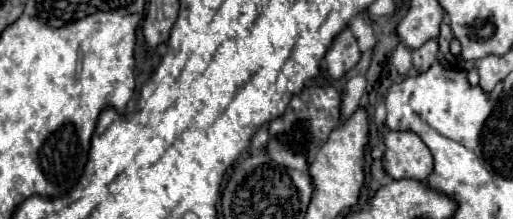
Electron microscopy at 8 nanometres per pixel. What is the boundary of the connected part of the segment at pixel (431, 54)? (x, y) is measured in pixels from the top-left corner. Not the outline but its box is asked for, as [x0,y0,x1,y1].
[413,40,437,72]

